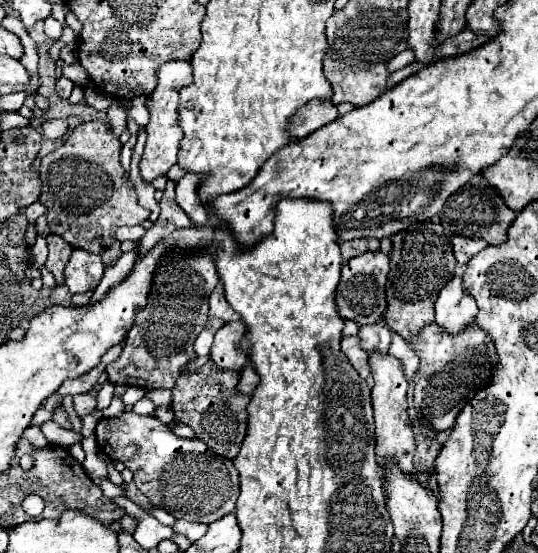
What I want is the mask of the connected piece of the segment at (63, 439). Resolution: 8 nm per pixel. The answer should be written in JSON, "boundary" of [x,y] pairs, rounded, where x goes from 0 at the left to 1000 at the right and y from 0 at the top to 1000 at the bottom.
{"boundary":[[[97,759],[82,763],[74,774],[78,774],[78,785],[89,792],[93,803],[126,803],[126,807],[134,807],[134,803],[141,803],[141,799],[152,796],[152,788],[138,785],[134,778],[112,774],[112,770],[108,770],[104,763],[97,763]]]}

